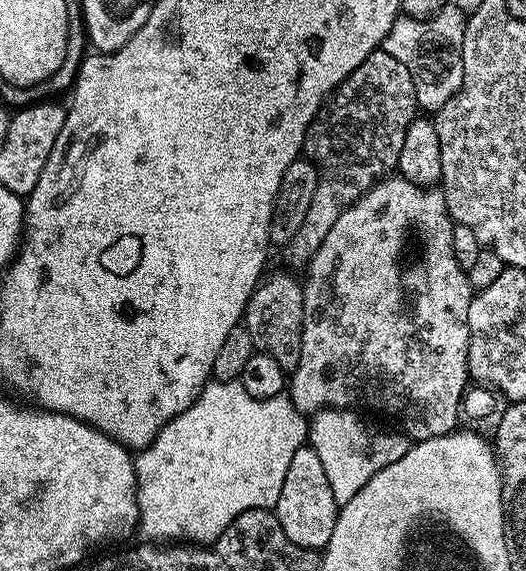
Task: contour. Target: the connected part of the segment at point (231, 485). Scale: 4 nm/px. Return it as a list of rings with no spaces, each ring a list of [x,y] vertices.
[[[238,381],[233,383],[208,382],[199,392],[198,397],[191,402],[191,407],[185,409],[176,419],[170,419],[159,431],[159,436],[147,447],[142,448],[134,456],[135,480],[137,481],[137,501],[139,502],[138,530],[143,531],[142,538],[147,541],[186,541],[191,545],[210,545],[221,537],[221,533],[241,513],[251,511],[255,507],[274,508],[277,497],[281,497],[281,485],[285,482],[285,473],[289,470],[289,461],[293,461],[293,453],[305,445],[309,435],[308,420],[300,414],[293,401],[286,394],[268,399],[249,397]]]

